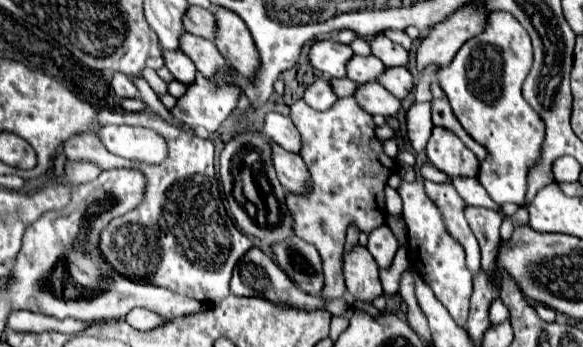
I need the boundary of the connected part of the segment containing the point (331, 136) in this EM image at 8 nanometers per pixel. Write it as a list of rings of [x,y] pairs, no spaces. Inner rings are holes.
[[[340,98],[326,112],[312,110],[304,100],[298,100],[292,106],[290,118],[302,136],[302,158],[312,174],[312,192],[308,196],[288,192],[286,206],[294,216],[296,236],[314,244],[322,256],[326,278],[322,296],[328,300],[342,298],[346,294],[342,274],[346,228],[354,224],[358,232],[368,234],[386,222],[384,188],[396,172],[396,162],[384,154],[382,140],[374,134],[376,124],[372,116],[354,98]]]

